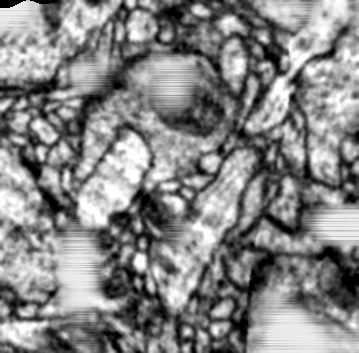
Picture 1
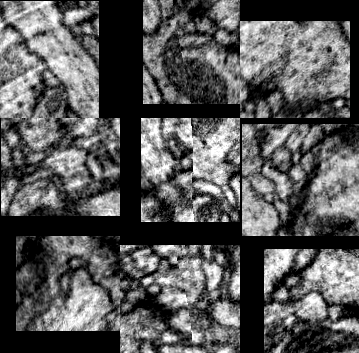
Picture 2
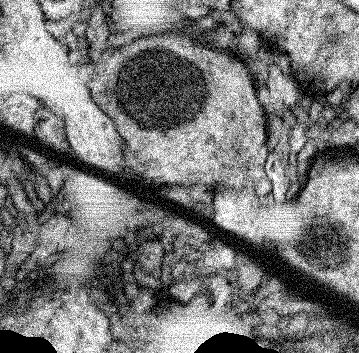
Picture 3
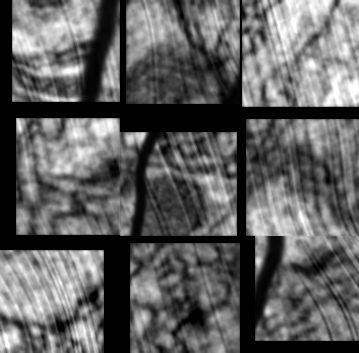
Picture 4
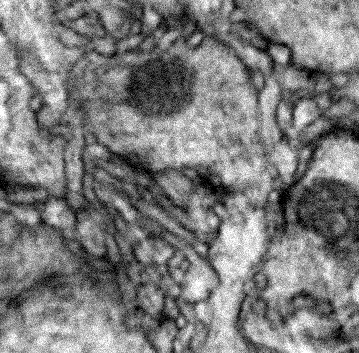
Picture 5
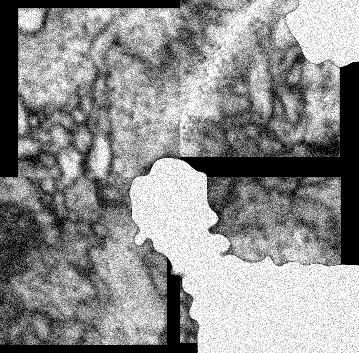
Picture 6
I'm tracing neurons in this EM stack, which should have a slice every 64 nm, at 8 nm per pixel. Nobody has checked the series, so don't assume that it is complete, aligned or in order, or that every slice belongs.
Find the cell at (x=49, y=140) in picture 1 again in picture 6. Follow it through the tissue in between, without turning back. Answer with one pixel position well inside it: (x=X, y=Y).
(x=58, y=134)

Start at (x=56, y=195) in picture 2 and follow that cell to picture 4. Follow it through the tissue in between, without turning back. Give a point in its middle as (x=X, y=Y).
(x=314, y=127)

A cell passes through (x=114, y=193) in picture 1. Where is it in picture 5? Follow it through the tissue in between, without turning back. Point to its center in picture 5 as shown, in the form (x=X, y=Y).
(x=238, y=247)

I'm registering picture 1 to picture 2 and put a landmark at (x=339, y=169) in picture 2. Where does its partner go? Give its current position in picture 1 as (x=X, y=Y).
(x=2, y=166)

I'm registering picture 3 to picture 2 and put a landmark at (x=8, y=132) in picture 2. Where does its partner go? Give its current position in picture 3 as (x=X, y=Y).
(x=8, y=151)

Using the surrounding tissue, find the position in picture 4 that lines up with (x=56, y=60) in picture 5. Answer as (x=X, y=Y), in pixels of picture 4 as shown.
(x=280, y=39)

